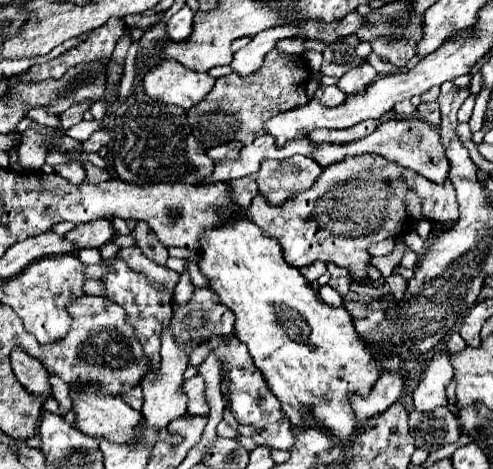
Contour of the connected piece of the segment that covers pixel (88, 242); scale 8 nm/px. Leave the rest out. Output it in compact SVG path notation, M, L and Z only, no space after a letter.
M95 220L93 224L81 224L65 234L65 238L73 240L79 248L99 248L111 242L113 236L115 236L115 228L109 220Z

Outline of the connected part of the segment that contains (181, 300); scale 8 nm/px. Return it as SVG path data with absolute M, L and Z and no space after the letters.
M185 272L185 274L181 274L179 284L175 286L175 302L177 304L187 304L189 298L191 298L191 294L193 294L193 284L191 284L189 274Z

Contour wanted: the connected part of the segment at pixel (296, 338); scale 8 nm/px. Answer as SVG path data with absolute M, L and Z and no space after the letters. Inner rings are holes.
M235 210L231 218L233 220L229 220L229 224L221 224L201 234L201 260L197 264L201 274L209 280L209 286L217 296L217 304L227 306L235 314L233 332L239 342L247 344L255 366L261 370L269 390L281 402L281 410L285 412L287 420L293 426L299 426L303 418L309 416L301 408L309 406L311 416L319 426L341 440L341 444L351 444L353 436L357 434L357 420L349 406L349 394L369 392L379 376L377 364L373 364L369 352L365 352L365 346L353 328L351 314L345 308L333 308L325 304L317 290L311 288L311 282L305 280L297 268L285 264L279 240L265 236L261 228L247 220L247 216L243 216L239 210Z

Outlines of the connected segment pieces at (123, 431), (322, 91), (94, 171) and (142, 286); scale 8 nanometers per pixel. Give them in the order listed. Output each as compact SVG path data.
M81 388L71 392L73 398L73 410L77 414L75 426L89 436L105 438L109 442L117 444L133 444L137 442L137 426L143 424L141 412L133 410L121 396L99 396L97 388Z
M320 85L317 89L314 98L327 107L336 107L341 105L347 95L337 88L337 86L323 86Z
M83 162L83 166L87 170L87 180L91 184L101 184L101 182L107 182L111 178L111 174L107 170L101 170L101 168L97 168L97 166L89 164L89 162Z
M115 258L109 262L105 276L101 278L105 290L103 290L103 298L119 304L125 314L127 314L127 322L135 328L135 336L139 338L145 356L151 362L151 368L157 368L161 362L159 356L159 348L161 348L161 334L165 330L165 326L169 324L173 310L171 310L171 294L157 290L149 284L149 280L137 272L133 272L121 258Z

